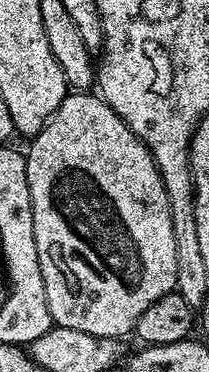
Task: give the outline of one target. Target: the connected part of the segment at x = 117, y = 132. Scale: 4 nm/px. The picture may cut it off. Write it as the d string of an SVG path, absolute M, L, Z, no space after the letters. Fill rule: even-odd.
M90 91L67 92L66 98L62 100L60 107L54 112L48 124L33 137L29 145L30 150L25 150L24 156L26 158L26 170L28 171L28 191L32 195L32 227L36 235L36 255L40 259L40 275L44 279L44 295L48 299L51 322L60 327L73 327L75 331L88 331L88 335L96 335L97 337L117 337L122 339L125 338L125 333L128 333L128 335L133 334L134 324L140 319L140 315L144 315L144 311L148 311L148 307L152 307L152 303L156 303L156 299L175 292L176 289L176 235L172 232L172 211L168 207L168 191L164 191L164 183L162 182L158 165L154 162L154 156L148 151L145 143L131 131L128 123L124 123L124 119L120 119L120 115L116 115L116 111L112 111L112 107L108 107L108 103L102 100L101 96L95 95Z

